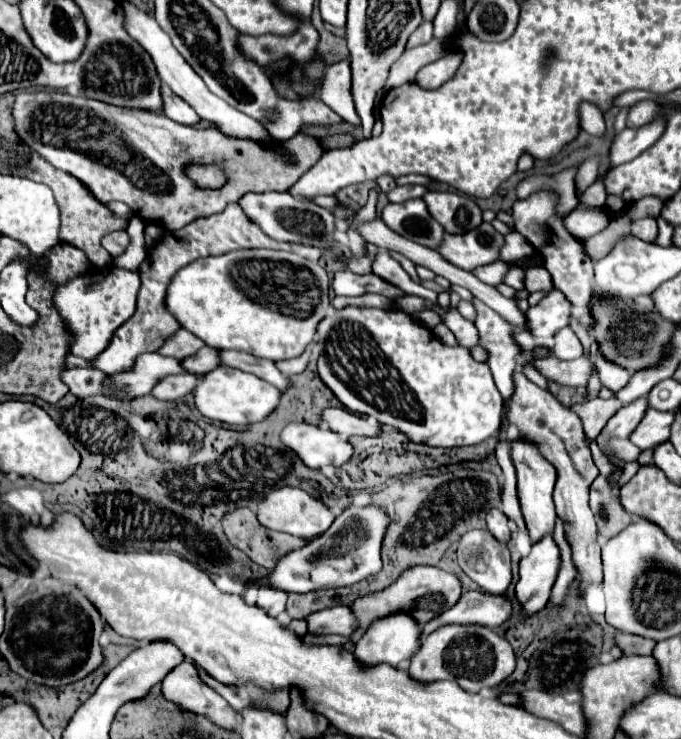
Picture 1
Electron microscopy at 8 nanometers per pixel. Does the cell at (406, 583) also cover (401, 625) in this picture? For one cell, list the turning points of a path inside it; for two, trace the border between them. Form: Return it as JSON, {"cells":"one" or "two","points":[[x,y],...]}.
{"cells":"two","points":[[353,646],[377,620],[382,620],[387,618],[387,616],[397,615],[401,612],[412,616],[414,623],[417,623],[421,630]]}

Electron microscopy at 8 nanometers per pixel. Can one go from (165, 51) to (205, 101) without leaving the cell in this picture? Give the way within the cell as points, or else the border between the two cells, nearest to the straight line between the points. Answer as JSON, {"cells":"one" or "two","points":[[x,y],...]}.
{"cells":"one","points":[[182,79]]}

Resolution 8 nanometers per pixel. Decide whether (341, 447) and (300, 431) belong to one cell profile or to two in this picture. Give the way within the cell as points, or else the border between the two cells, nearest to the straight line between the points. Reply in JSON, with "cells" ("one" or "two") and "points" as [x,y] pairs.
{"cells":"one","points":[[321,442]]}

